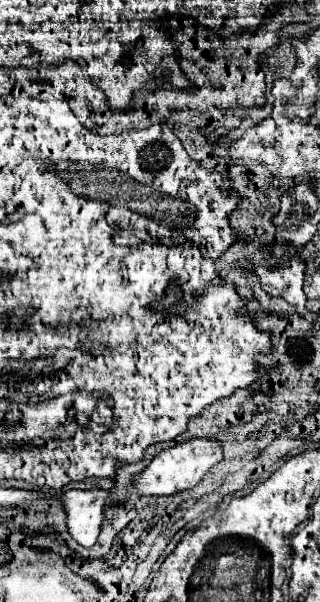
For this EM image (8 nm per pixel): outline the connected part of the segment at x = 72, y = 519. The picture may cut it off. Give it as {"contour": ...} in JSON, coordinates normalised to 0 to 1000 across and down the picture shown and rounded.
{"contour":[[[216,814],[178,827],[203,841],[209,880],[253,907],[291,907],[328,864],[341,814]]]}

